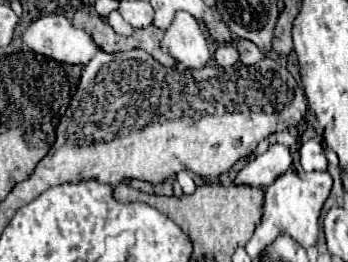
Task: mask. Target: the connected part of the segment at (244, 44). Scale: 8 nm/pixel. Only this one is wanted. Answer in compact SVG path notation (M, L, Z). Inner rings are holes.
M237 41L239 43L239 55L241 55L241 61L245 63L245 65L255 65L257 61L261 61L265 55L263 55L263 51L255 45L255 43L251 43L251 41Z

